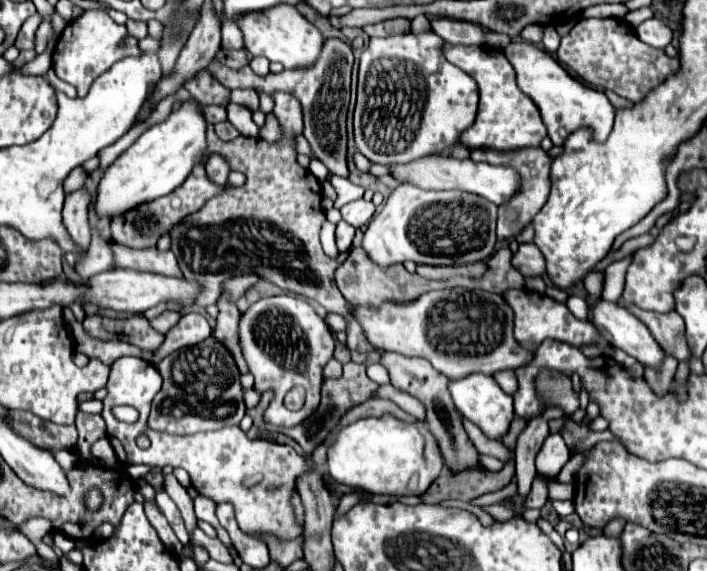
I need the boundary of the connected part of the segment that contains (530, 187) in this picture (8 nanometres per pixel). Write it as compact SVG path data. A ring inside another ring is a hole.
M473 149L471 151L473 161L485 161L491 165L511 165L523 175L523 191L515 195L503 209L499 209L499 219L497 219L497 237L507 239L517 235L519 231L525 229L525 225L531 223L531 219L541 211L543 203L547 201L549 189L551 189L551 157L543 149L517 149L517 151L493 151L493 149Z

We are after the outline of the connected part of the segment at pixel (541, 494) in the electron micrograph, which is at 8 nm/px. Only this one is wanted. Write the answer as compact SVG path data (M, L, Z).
M535 477L533 481L533 487L531 487L531 493L525 501L527 507L533 507L533 509L541 509L545 503L547 503L549 495L547 495L547 479L545 477Z

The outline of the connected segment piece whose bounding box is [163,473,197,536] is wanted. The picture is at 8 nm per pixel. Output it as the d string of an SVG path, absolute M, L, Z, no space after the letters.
M173 473L163 475L163 477L165 477L165 493L177 503L177 507L179 507L183 519L185 519L185 527L187 527L189 536L191 536L193 529L197 527L197 517L193 513L193 501L191 501L187 489L175 479Z

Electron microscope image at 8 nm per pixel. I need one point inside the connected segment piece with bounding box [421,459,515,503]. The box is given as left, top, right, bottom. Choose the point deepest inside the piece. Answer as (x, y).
(475, 481)

